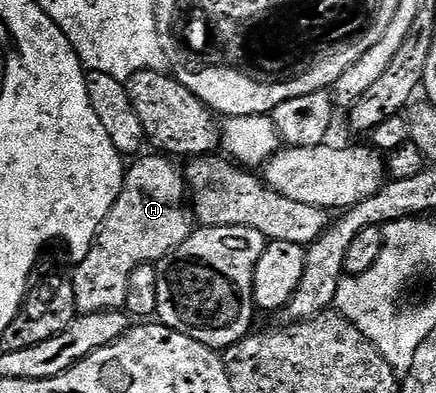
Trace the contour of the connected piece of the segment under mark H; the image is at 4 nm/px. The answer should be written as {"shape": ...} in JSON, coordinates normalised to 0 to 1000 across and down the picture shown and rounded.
{"shape":[[[323,394],[319,399],[323,407],[305,427],[300,420],[287,435],[280,494],[271,494],[271,514],[261,514],[252,545],[239,557],[239,570],[222,590],[220,611],[206,626],[197,656],[172,674],[174,695],[163,695],[161,710],[177,796],[252,794],[282,786],[298,697],[307,697],[317,677],[365,667],[381,644],[406,631],[445,585],[443,552],[427,527],[427,461],[415,430],[411,425],[404,430],[394,420],[401,415],[374,394],[346,394]]]}

